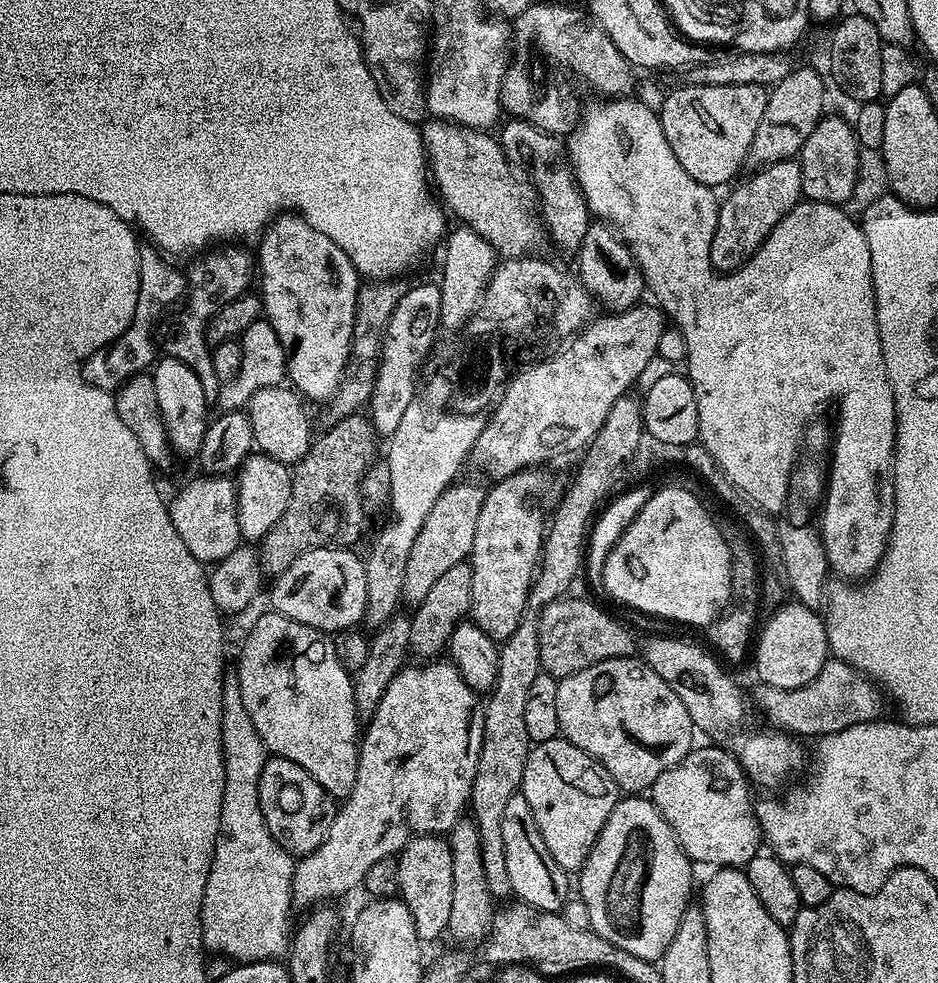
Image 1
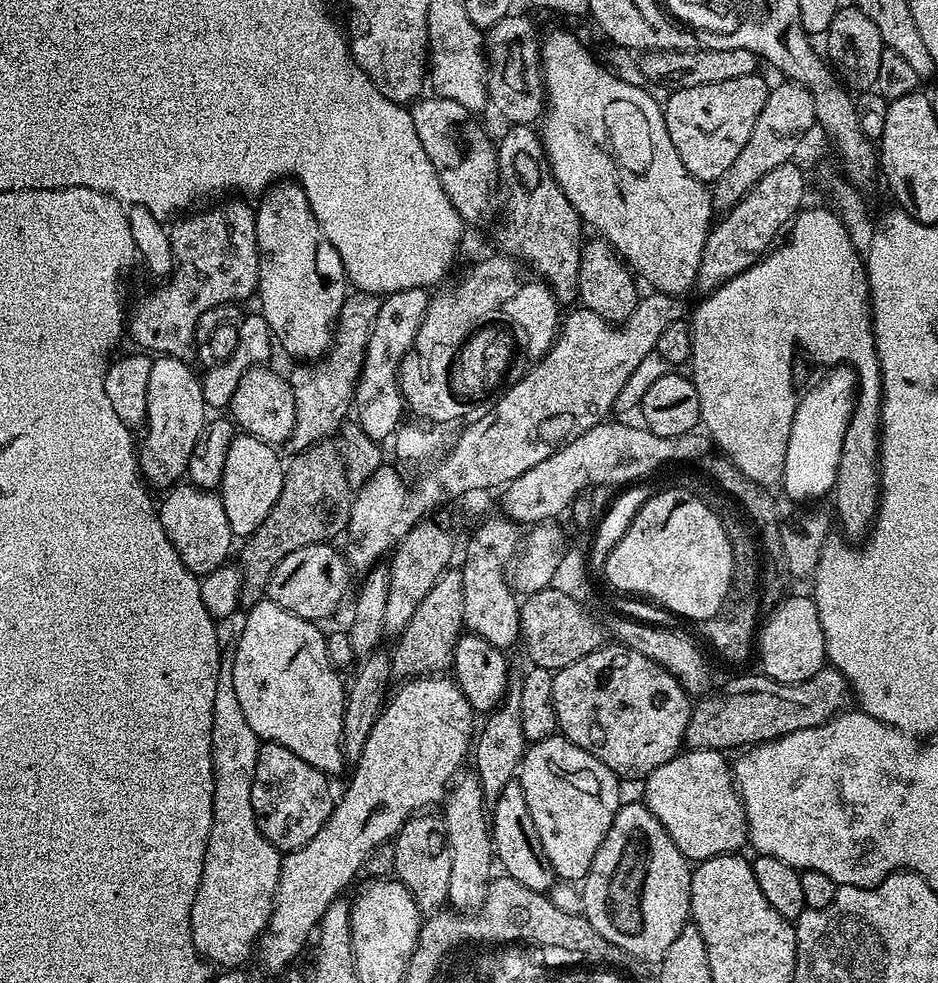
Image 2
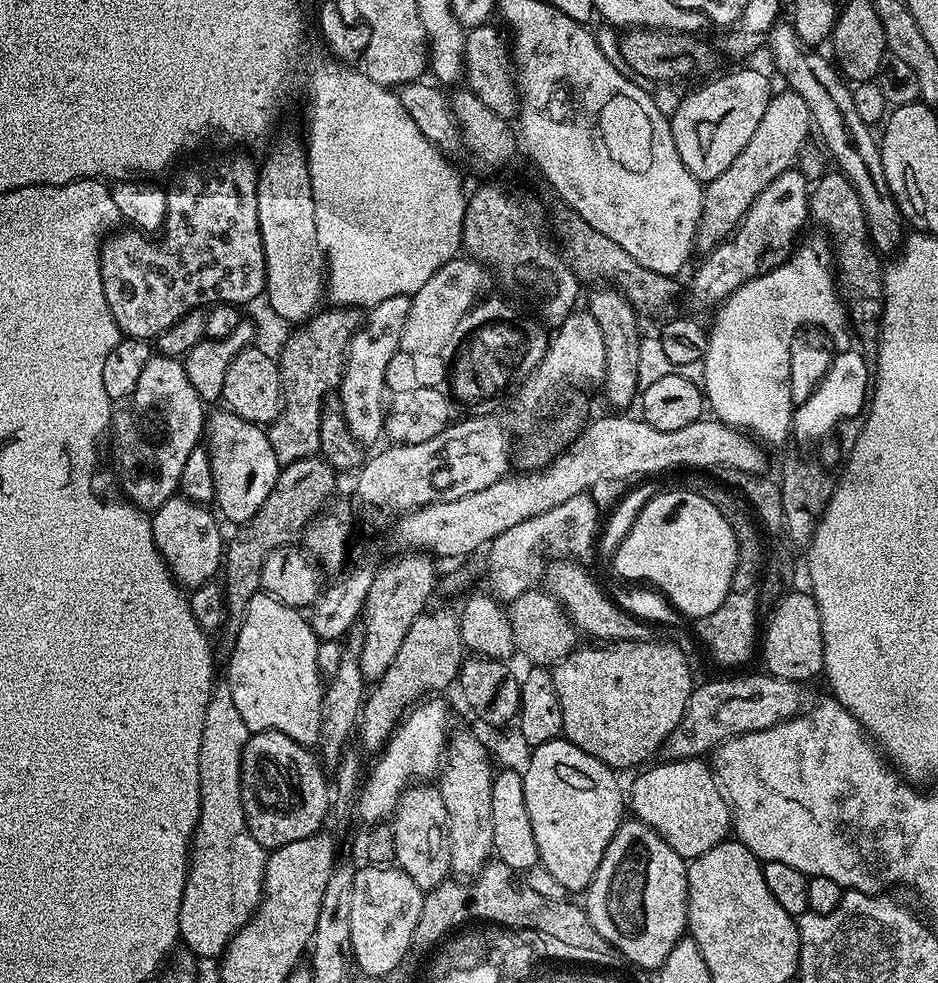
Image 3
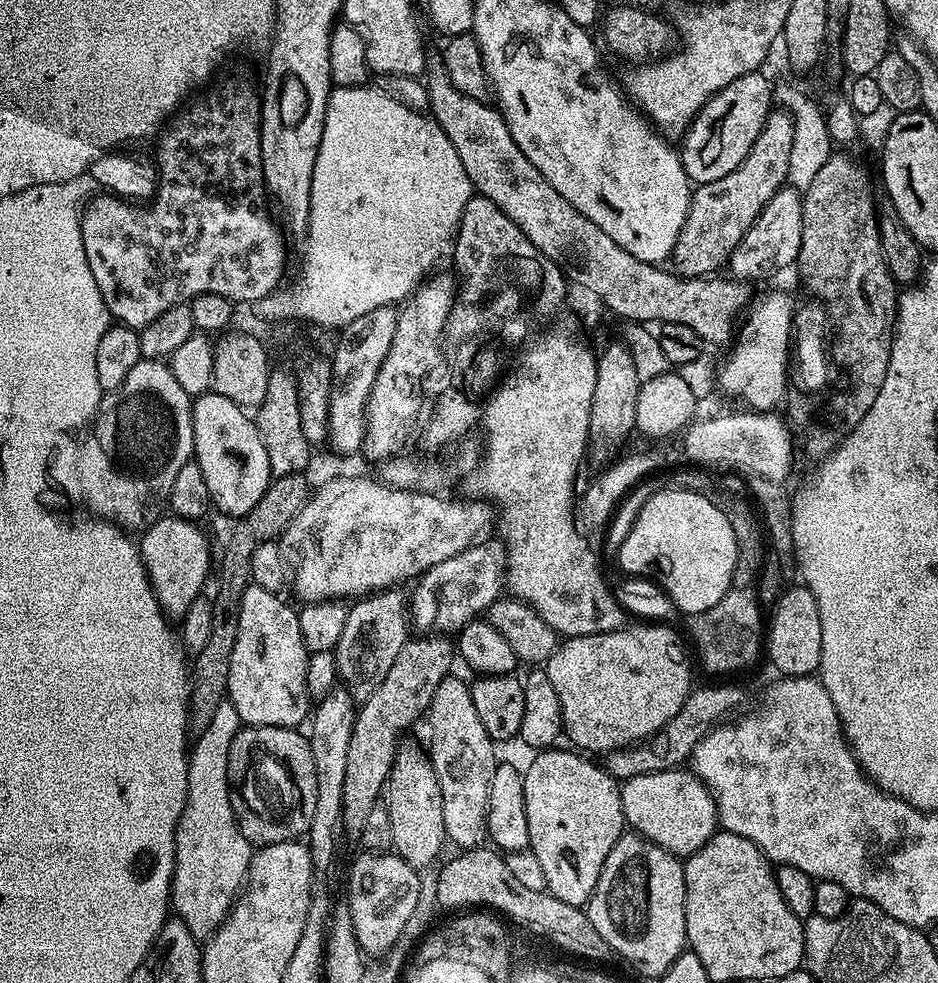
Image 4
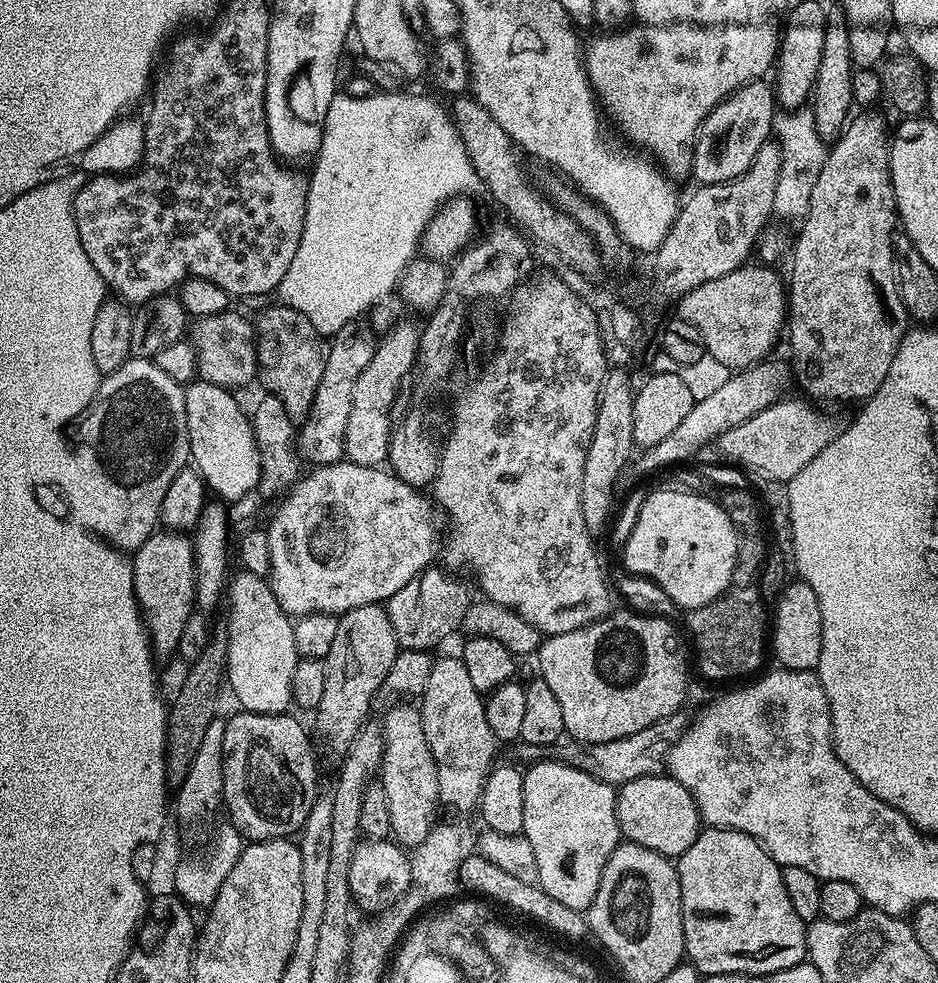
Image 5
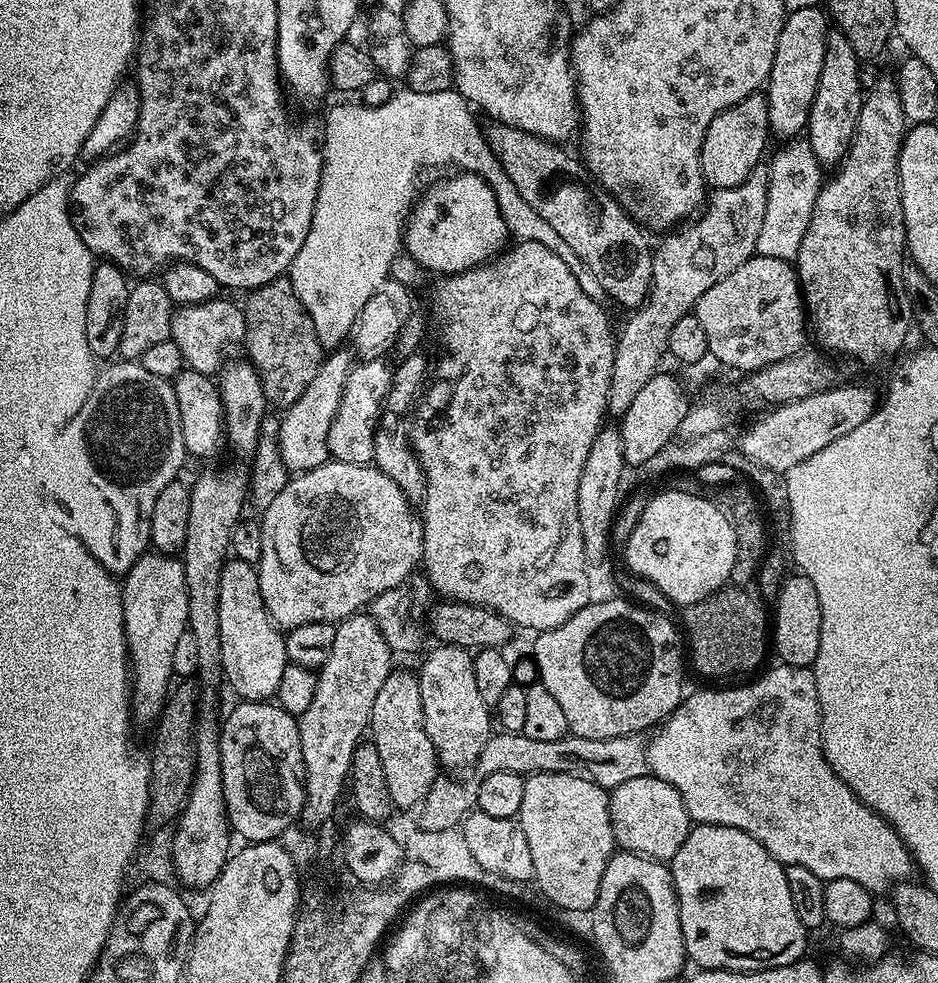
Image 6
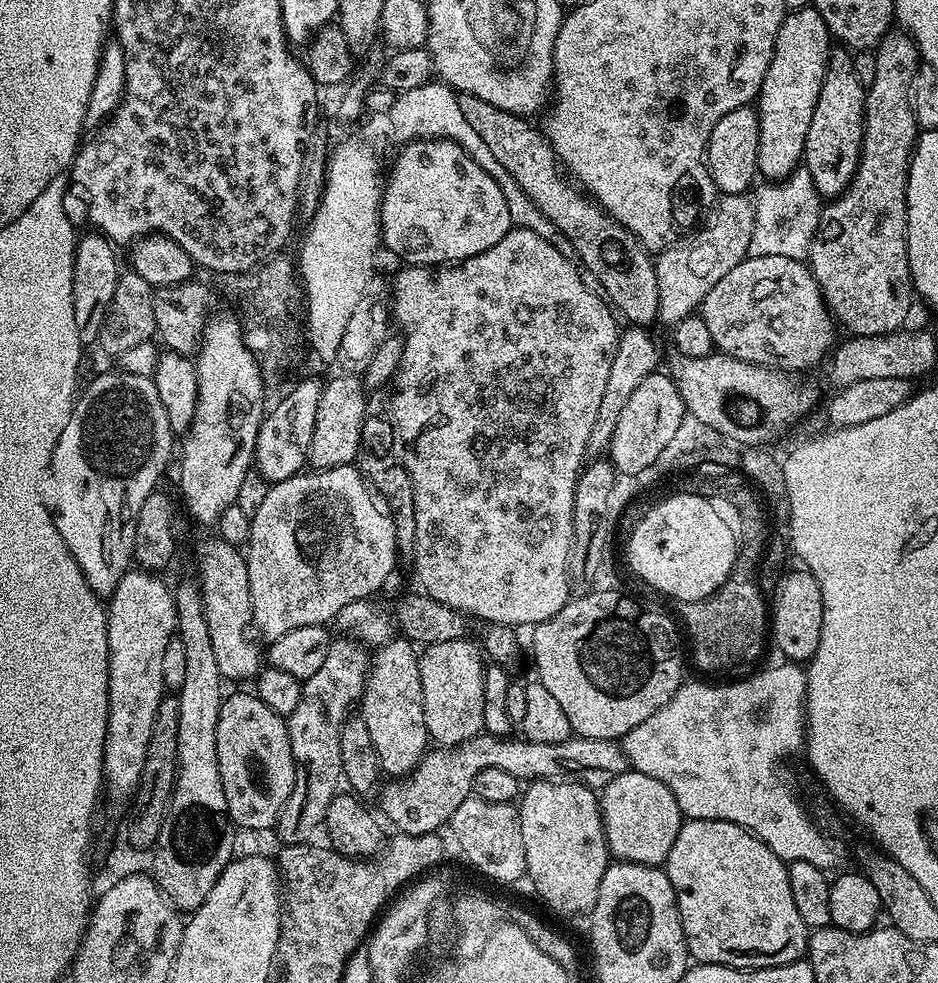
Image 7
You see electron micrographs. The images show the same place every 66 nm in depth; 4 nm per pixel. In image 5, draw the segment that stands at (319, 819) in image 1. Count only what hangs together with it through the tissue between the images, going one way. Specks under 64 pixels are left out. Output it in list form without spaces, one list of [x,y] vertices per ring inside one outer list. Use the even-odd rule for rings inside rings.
[[[237,711],[237,716],[227,717],[222,738],[224,751],[224,799],[227,819],[236,827],[241,837],[249,841],[278,840],[291,837],[303,828],[314,806],[316,789],[316,756],[308,741],[308,732],[292,714],[258,714]]]

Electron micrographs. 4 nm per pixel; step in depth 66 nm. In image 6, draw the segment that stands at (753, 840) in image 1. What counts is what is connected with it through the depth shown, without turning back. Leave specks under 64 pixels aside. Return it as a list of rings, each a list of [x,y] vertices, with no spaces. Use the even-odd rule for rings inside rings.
[[[657,776],[630,778],[622,786],[611,789],[610,818],[617,845],[623,851],[639,856],[649,856],[651,860],[670,862],[678,854],[690,827],[688,811],[682,802],[682,794],[670,782],[662,782]]]

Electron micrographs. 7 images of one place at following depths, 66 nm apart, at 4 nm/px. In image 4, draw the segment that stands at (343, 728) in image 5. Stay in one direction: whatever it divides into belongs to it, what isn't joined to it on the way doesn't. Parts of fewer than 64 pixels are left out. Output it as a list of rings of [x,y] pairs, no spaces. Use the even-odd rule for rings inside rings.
[[[385,590],[373,592],[363,598],[357,599],[348,609],[346,627],[342,629],[342,638],[338,638],[336,647],[336,671],[339,679],[350,689],[352,699],[356,702],[363,702],[378,690],[378,682],[386,678],[390,671],[390,665],[394,663],[394,658],[398,658],[398,650],[410,639],[410,620],[406,615],[406,596],[400,590]]]

